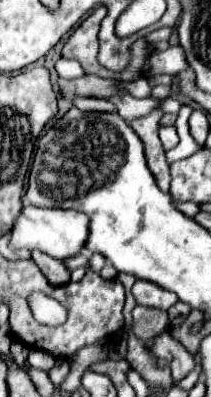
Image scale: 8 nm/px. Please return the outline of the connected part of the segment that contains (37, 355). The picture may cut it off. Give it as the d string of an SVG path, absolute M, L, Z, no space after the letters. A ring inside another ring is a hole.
M38 348L30 349L28 363L36 363L36 367L43 371L49 371L56 364L56 359L44 350Z

